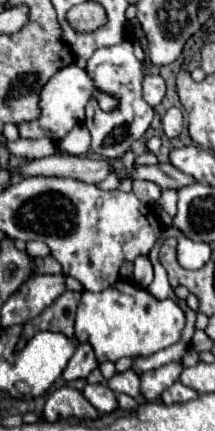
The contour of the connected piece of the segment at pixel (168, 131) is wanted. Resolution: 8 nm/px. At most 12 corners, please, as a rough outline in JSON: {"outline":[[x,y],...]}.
{"outline":[[167,109],[161,125],[169,139],[183,129],[181,109]]}

